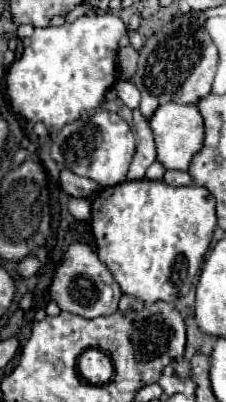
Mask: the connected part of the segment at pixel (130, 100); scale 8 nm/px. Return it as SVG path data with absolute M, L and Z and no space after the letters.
M119 80L115 92L117 92L117 96L119 96L131 110L135 110L135 108L139 106L139 100L141 100L141 98L139 98L139 90L137 90L137 86L135 86L131 80Z

